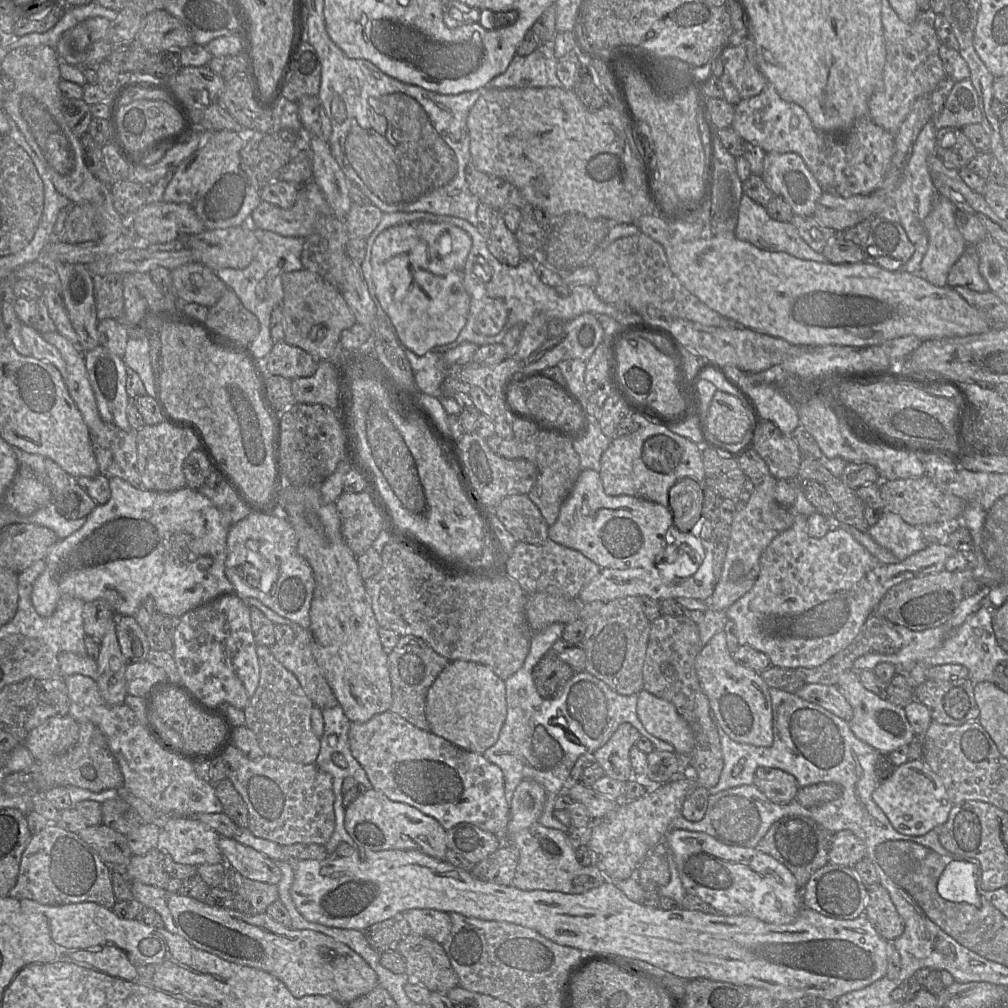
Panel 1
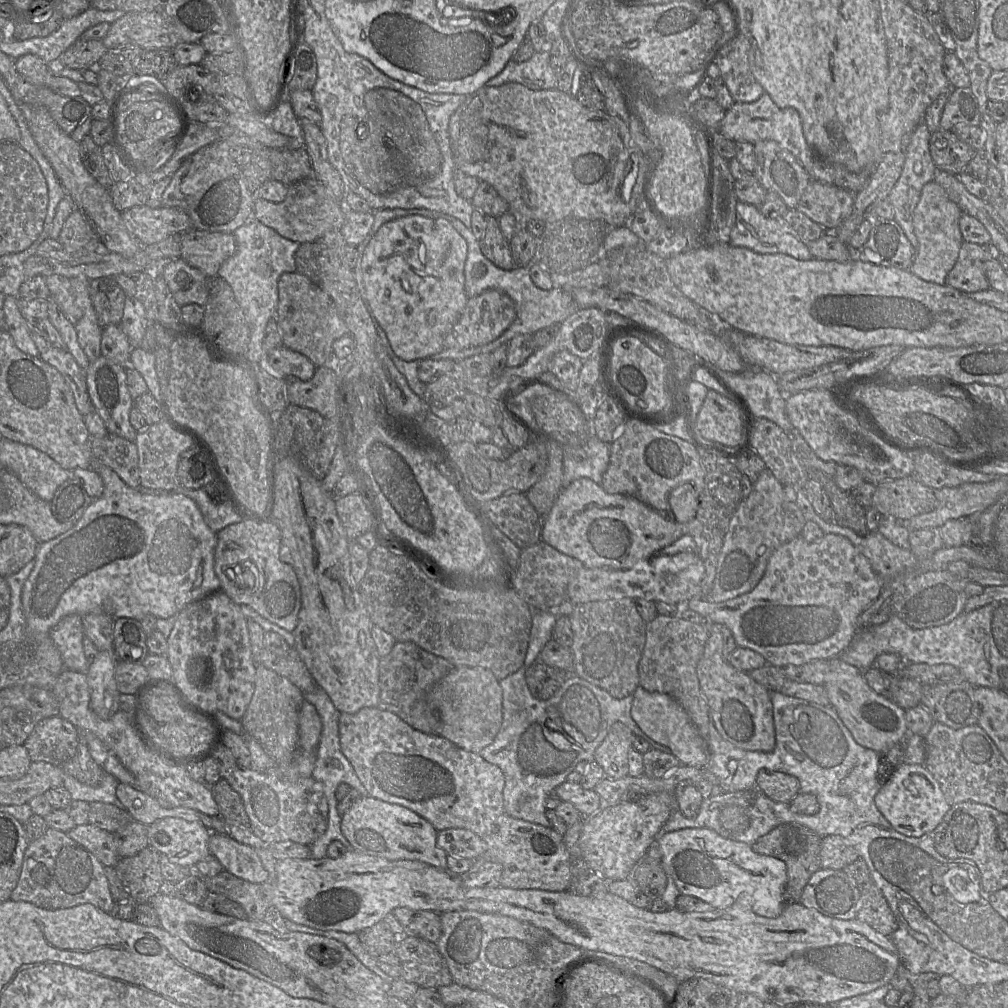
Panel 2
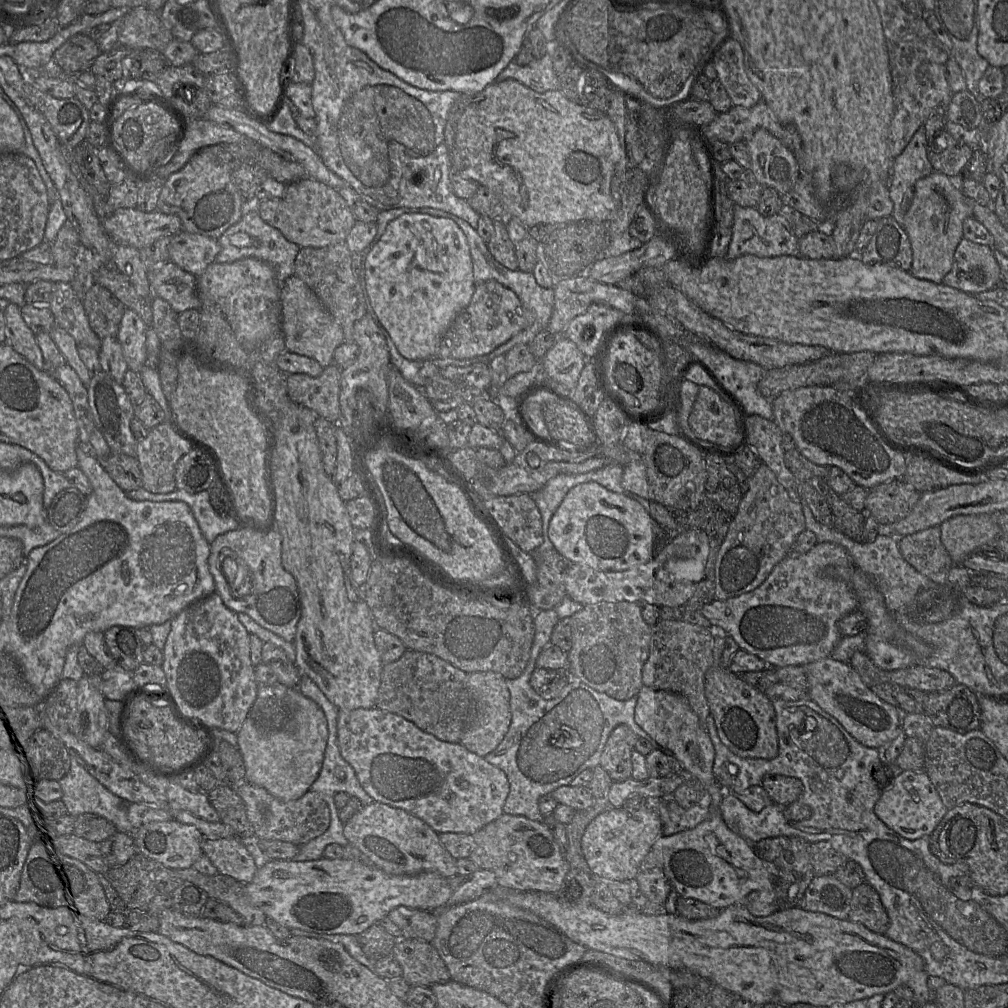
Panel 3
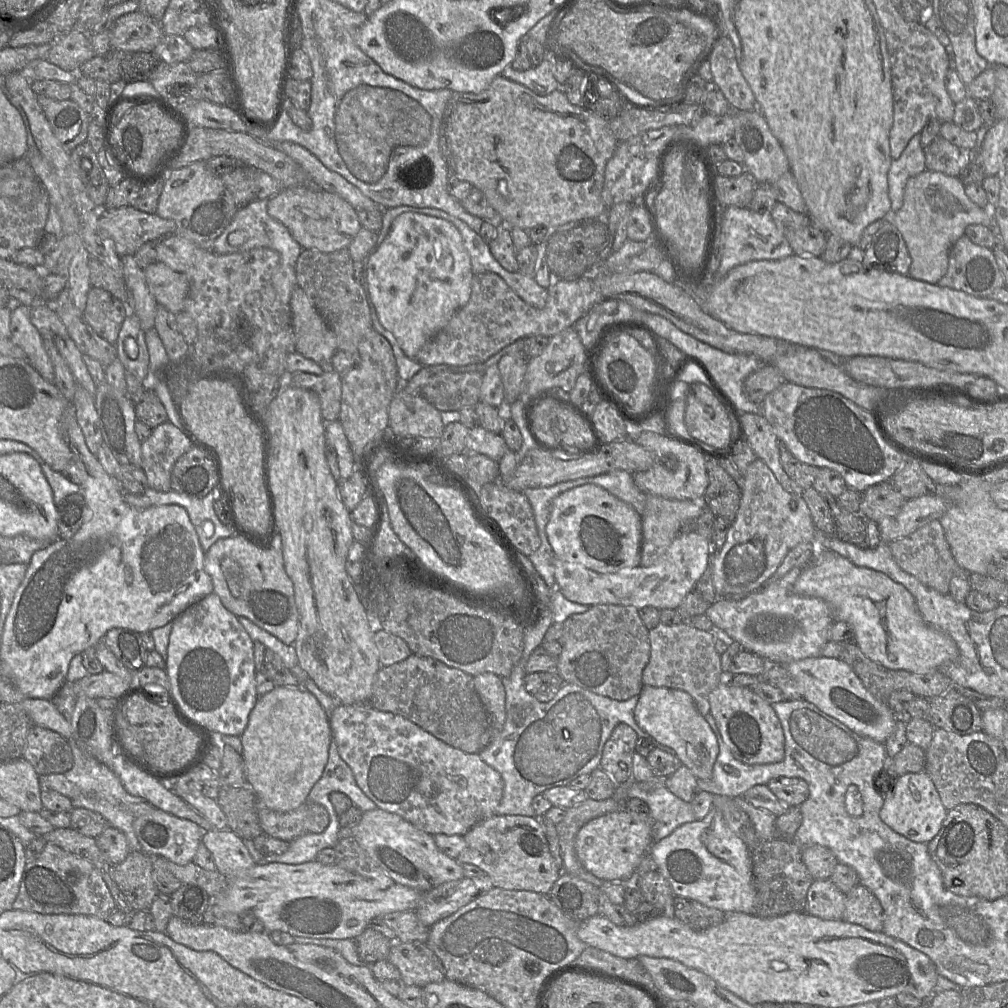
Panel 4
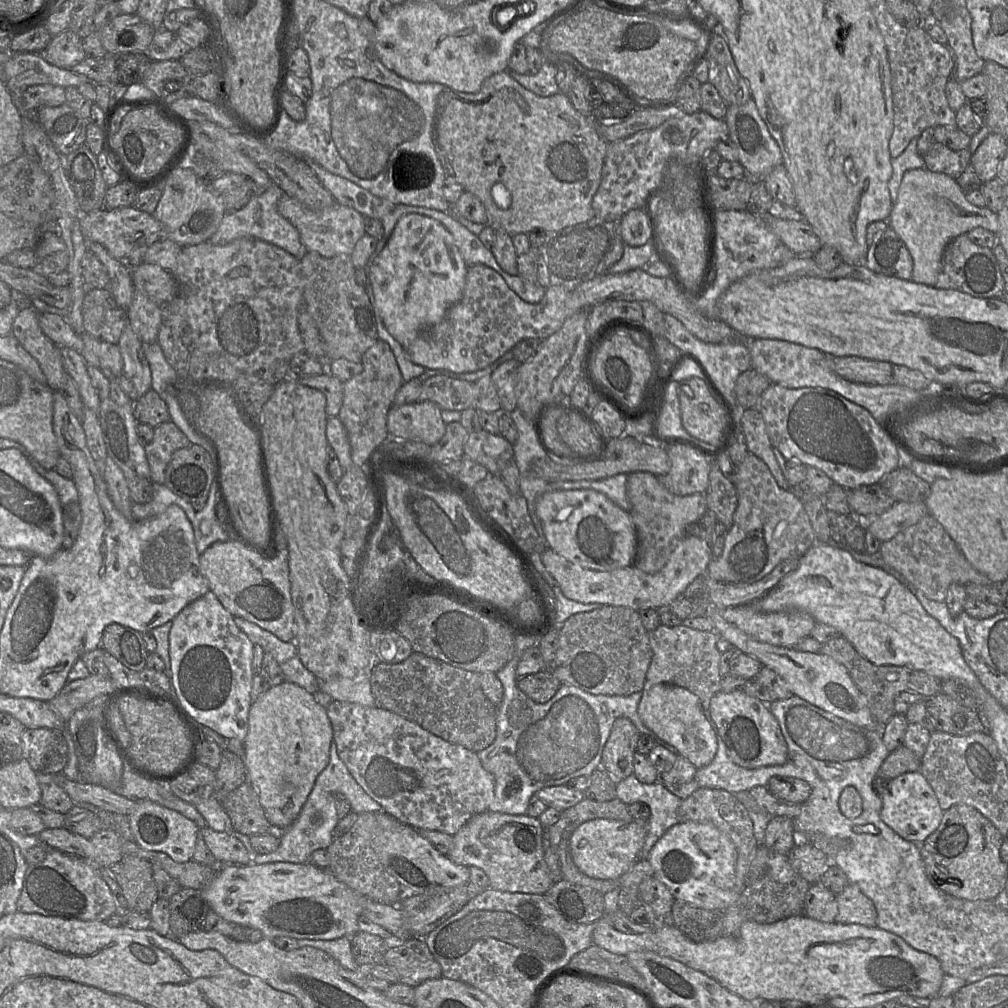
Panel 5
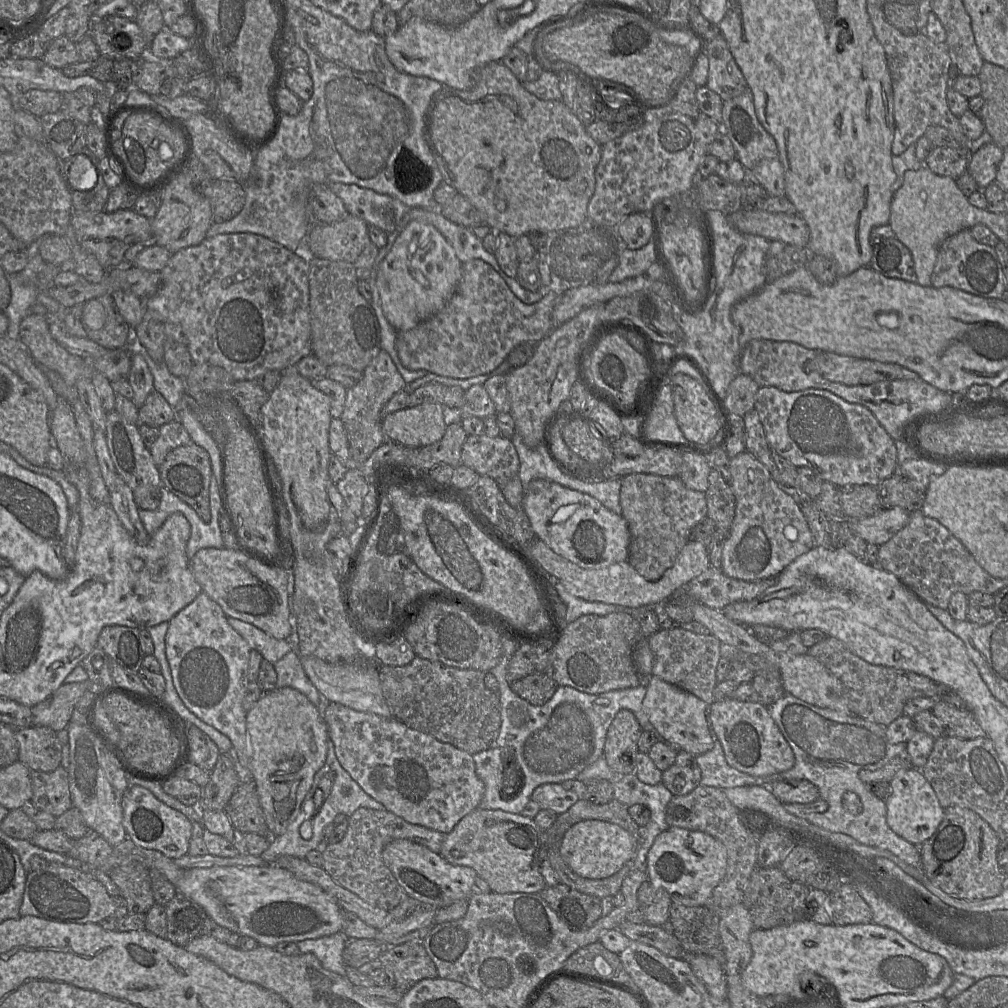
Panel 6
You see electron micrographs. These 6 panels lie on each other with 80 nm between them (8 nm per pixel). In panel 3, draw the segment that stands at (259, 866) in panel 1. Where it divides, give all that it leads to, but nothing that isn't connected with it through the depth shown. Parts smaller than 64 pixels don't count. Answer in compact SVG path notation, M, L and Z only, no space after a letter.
M204 837L202 850L219 874L230 876L243 884L250 883L258 870L254 858L239 837Z

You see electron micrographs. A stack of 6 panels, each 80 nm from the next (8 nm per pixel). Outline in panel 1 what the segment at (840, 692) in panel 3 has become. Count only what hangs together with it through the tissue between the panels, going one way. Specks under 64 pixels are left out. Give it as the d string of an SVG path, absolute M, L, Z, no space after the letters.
M851 669L844 672L836 684L849 702L853 716L848 722L854 735L876 749L880 754L889 754L900 746L909 745L915 734L909 724L904 707L896 706L885 696L867 690L860 682L858 671Z

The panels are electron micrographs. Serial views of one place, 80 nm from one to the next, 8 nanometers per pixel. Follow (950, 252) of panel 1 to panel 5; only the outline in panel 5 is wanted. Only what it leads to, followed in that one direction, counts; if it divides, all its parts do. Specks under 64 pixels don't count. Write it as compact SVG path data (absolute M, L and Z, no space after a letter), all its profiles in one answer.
M912 169L904 173L892 207L888 225L901 238L913 258L912 280L935 286L941 271L943 252L954 238L982 227L997 234L998 214L985 207L978 207L966 199L966 193L956 180L944 173L928 169Z

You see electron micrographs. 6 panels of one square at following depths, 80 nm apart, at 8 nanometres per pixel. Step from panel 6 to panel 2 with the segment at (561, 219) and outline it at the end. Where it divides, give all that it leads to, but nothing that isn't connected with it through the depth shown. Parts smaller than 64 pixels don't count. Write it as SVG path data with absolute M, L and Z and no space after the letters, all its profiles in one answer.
M509 82L501 86L484 86L477 92L468 95L466 101L451 116L449 136L455 168L493 186L509 204L509 212L518 216L522 221L537 219L546 223L554 223L566 219L586 219L602 220L609 227L620 227L628 226L631 217L637 211L637 201L624 202L620 197L620 182L624 176L628 153L614 120L605 111L593 111L586 108L573 94L559 89L531 90L516 82Z

